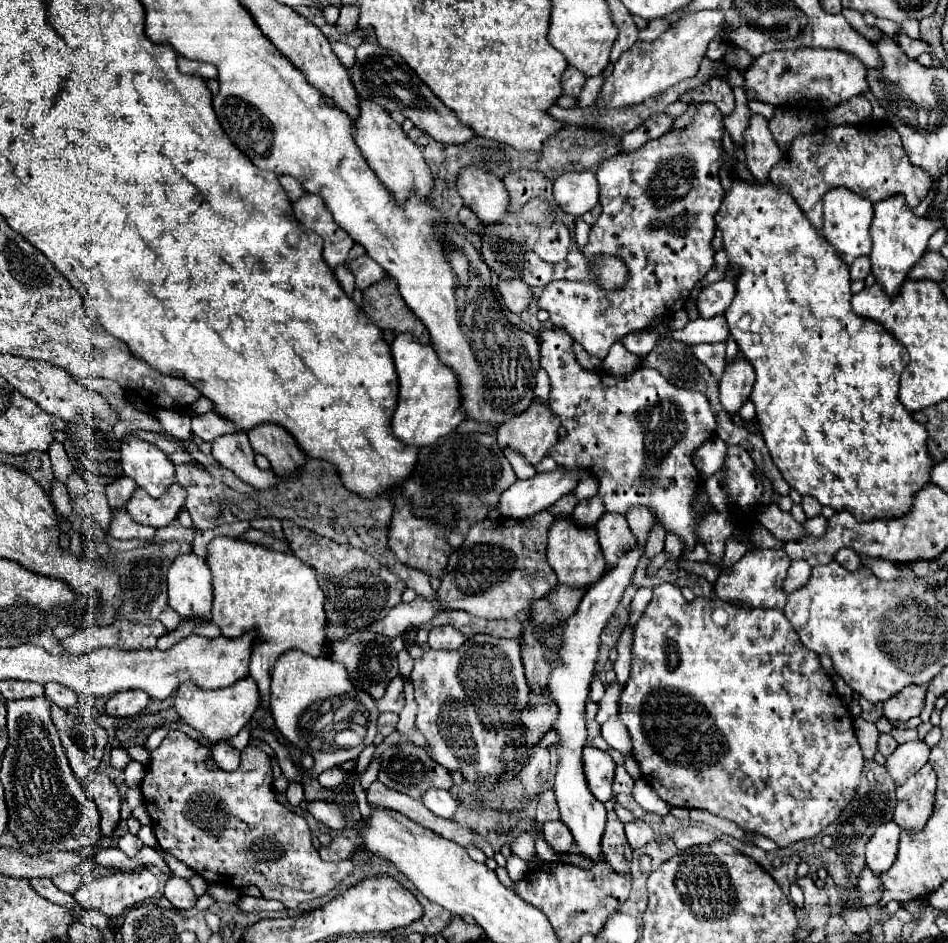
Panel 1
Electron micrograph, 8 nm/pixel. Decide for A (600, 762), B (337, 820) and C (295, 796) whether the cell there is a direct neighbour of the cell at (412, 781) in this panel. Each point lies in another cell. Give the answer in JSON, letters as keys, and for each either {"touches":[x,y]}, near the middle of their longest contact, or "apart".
{"A":"apart","B":"apart","C":"apart"}

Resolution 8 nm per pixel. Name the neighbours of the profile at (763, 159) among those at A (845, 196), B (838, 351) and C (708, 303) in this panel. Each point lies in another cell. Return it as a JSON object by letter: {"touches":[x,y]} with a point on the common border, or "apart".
{"A":"apart","B":{"touches":[760,181]},"C":"apart"}

